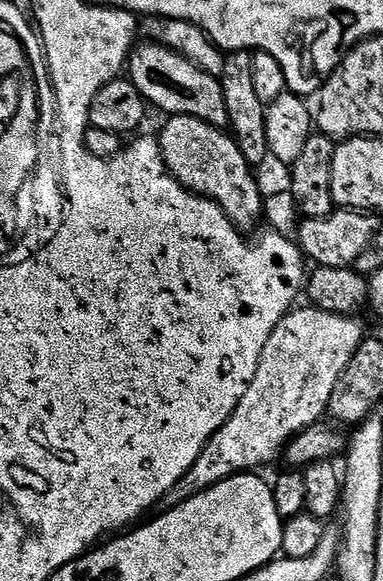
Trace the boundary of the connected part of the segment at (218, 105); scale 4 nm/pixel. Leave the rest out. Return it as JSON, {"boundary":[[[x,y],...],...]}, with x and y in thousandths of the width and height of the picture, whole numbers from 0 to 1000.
{"boundary":[[[418,72],[360,74],[332,98],[332,131],[373,169],[441,200],[520,203],[564,220],[598,220],[593,176],[582,176],[577,139],[535,124],[504,103]]]}

